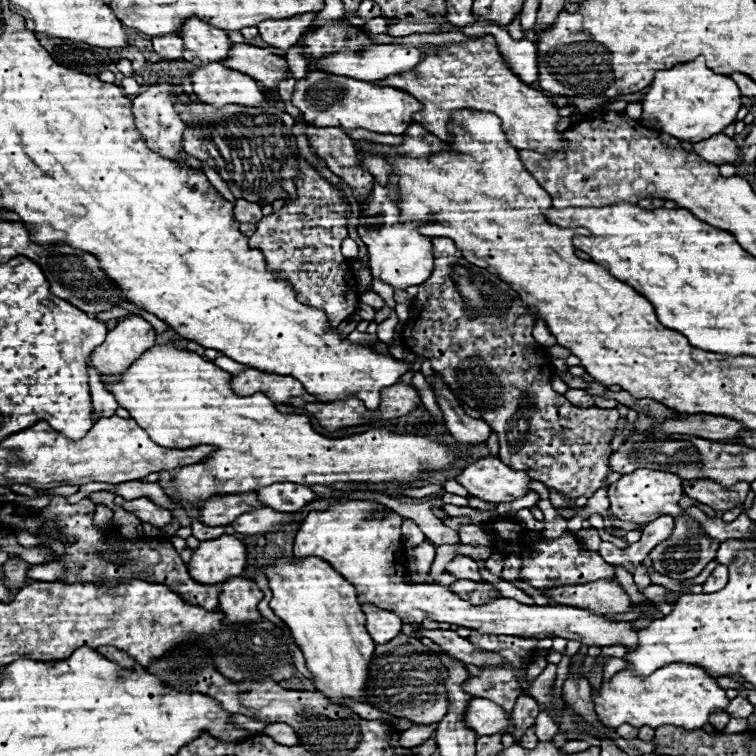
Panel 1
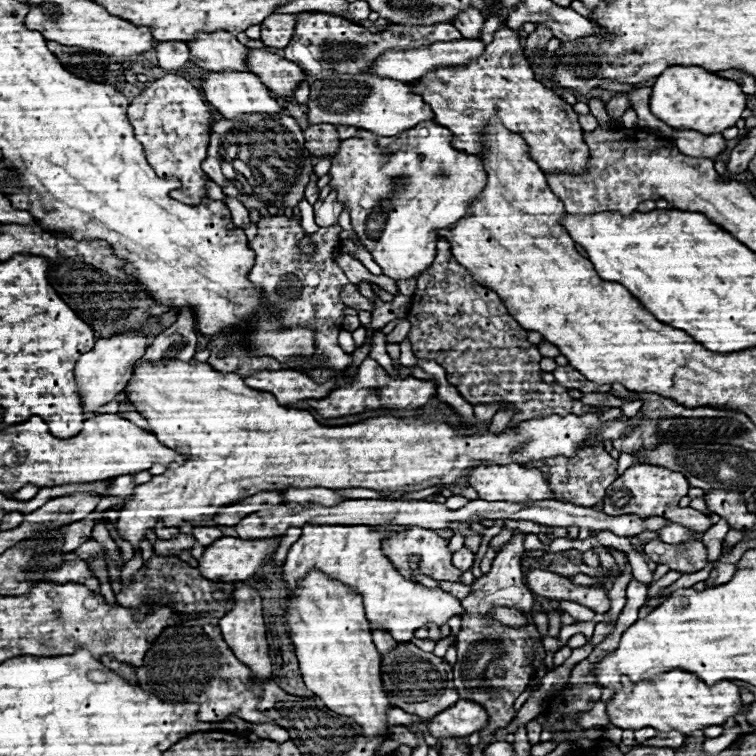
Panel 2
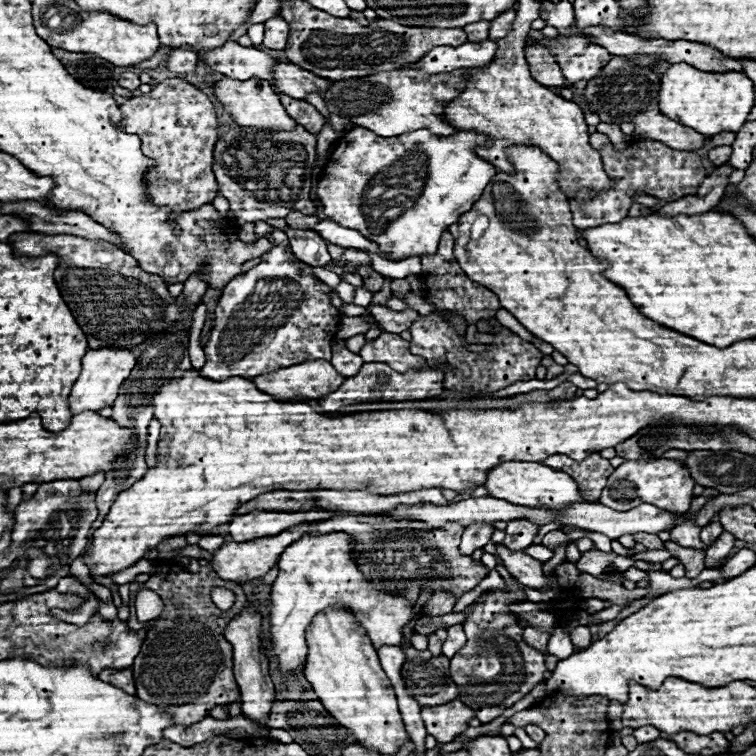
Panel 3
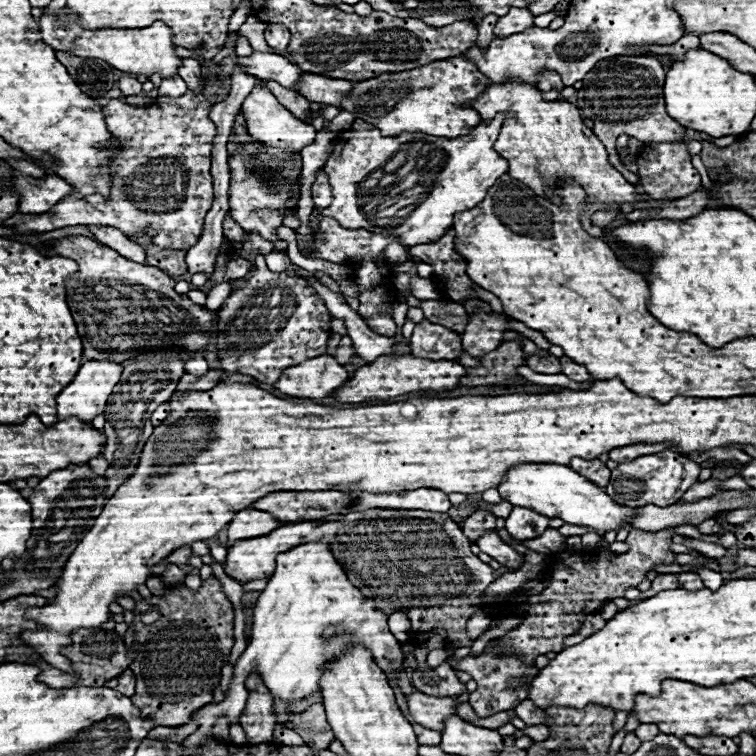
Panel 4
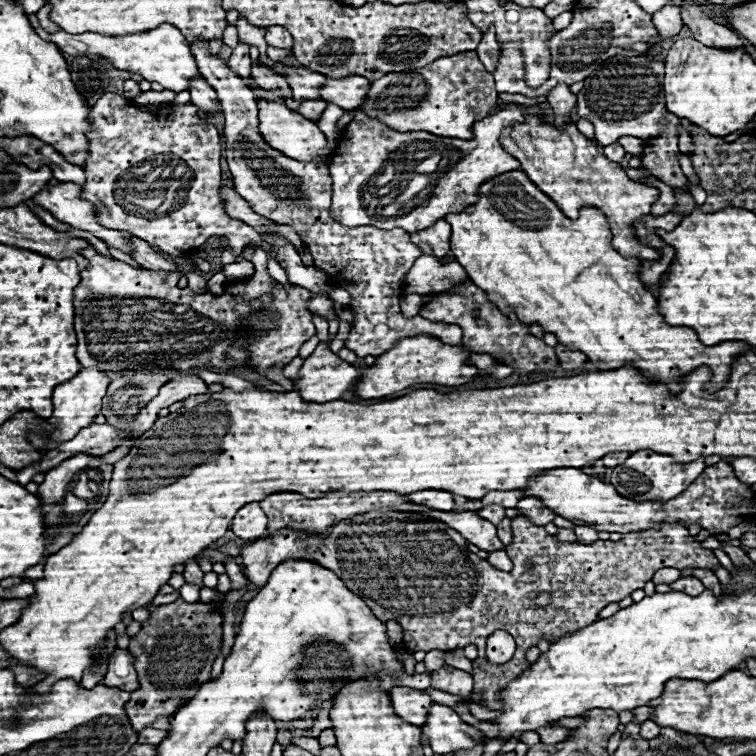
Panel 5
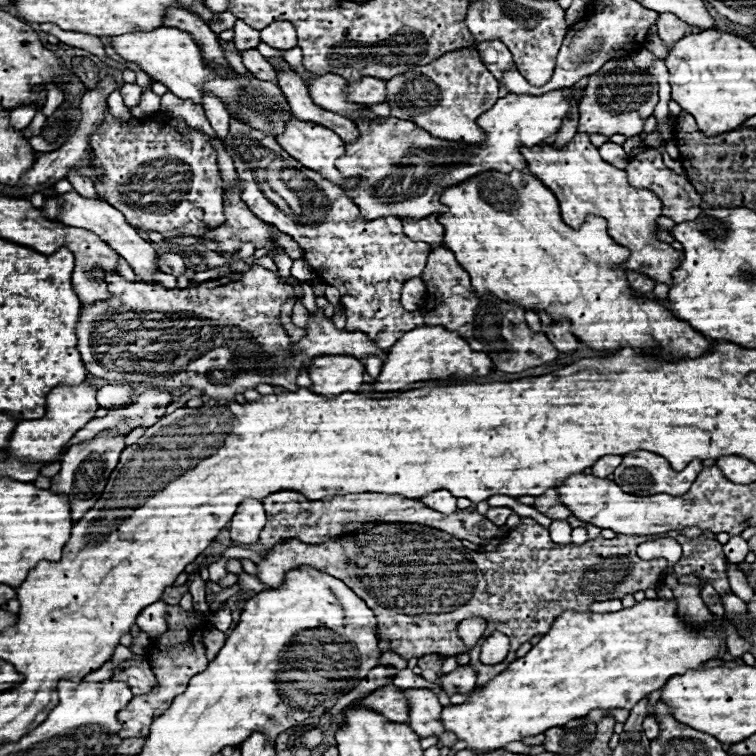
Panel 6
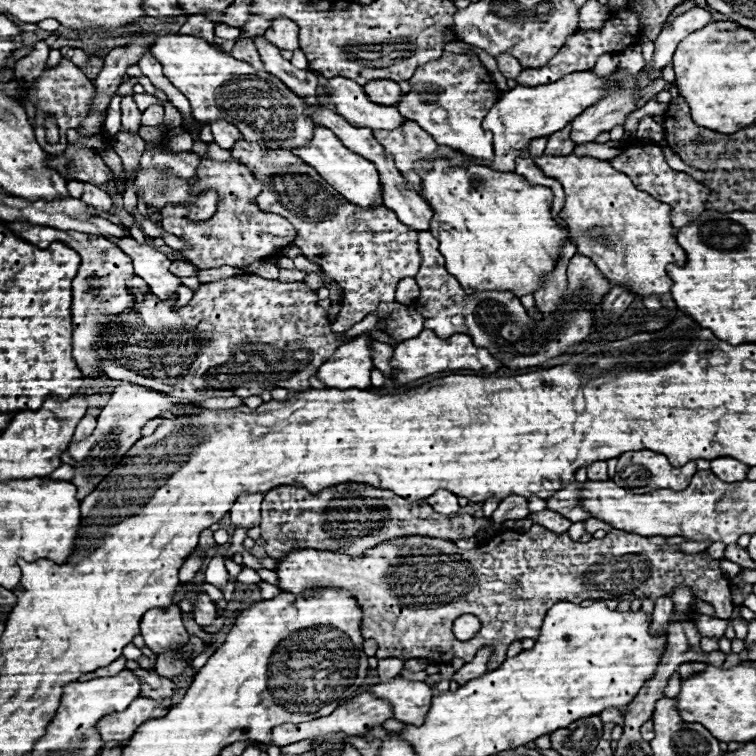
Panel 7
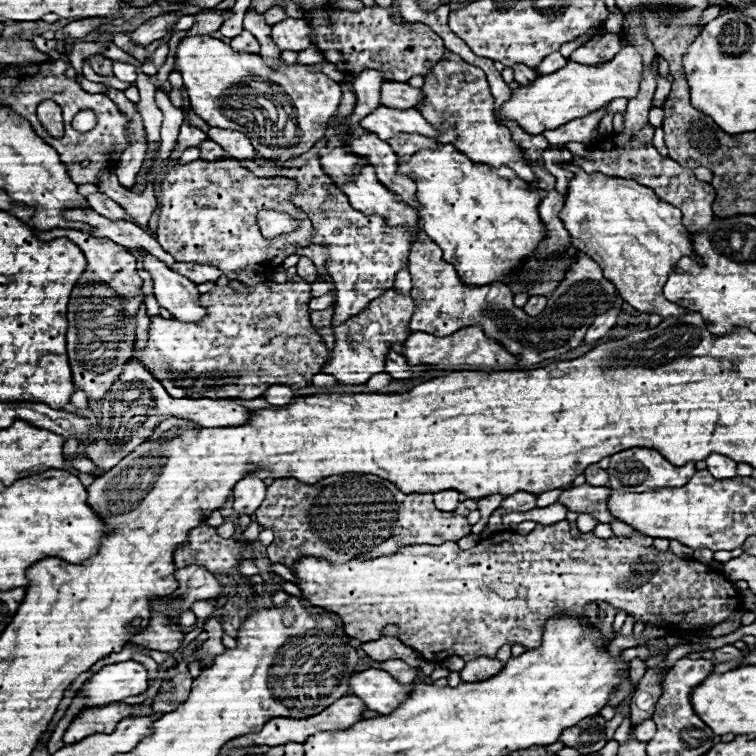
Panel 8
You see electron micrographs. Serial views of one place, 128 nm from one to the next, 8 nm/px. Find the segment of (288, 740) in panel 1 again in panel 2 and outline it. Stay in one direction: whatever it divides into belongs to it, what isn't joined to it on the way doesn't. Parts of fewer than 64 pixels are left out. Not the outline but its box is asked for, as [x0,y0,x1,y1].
[248,724,290,742]

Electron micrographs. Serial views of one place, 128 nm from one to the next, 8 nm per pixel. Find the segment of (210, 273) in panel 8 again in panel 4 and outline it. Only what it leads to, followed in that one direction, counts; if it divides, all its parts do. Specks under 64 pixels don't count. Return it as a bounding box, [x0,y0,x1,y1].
[86,224,146,264]

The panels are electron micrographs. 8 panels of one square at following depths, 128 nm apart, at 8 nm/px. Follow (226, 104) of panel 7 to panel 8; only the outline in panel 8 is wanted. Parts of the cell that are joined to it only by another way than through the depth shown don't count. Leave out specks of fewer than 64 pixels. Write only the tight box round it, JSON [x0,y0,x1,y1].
[174,36,342,160]

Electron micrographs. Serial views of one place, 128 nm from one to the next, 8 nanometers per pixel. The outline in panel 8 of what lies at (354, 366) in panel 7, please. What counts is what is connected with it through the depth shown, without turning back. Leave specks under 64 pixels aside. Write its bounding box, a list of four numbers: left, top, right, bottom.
[322,290,414,386]

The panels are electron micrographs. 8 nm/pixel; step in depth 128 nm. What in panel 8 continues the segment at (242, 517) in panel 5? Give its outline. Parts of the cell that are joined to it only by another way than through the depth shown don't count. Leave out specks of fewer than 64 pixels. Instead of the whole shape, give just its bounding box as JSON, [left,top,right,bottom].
[232,474,266,516]

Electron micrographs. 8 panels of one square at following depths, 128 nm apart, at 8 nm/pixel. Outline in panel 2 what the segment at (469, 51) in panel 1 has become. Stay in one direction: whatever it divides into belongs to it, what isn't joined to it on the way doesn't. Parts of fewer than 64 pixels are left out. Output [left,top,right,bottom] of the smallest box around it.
[412,26,588,174]

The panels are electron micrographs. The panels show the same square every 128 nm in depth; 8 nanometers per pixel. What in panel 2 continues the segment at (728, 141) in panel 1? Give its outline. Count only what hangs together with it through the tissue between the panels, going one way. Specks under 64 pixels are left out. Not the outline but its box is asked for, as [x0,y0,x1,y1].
[674,130,726,158]

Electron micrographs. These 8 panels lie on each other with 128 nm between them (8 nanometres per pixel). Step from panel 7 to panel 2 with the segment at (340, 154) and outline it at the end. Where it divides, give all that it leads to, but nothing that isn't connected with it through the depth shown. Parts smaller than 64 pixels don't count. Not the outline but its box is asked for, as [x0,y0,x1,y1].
[200,72,282,120]

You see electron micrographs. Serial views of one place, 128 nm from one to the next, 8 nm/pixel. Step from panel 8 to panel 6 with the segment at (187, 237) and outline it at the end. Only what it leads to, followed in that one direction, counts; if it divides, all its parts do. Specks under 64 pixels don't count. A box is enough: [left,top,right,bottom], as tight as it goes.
[202,182,274,254]

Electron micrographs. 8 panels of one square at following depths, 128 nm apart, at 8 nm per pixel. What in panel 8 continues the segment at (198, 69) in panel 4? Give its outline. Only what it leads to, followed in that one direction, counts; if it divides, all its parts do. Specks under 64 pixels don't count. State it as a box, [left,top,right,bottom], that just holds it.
[208,128,254,160]

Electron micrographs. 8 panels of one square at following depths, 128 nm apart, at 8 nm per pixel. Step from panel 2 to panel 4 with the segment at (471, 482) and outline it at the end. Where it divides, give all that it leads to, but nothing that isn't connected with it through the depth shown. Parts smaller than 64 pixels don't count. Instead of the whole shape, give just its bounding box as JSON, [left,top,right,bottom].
[498,464,634,534]

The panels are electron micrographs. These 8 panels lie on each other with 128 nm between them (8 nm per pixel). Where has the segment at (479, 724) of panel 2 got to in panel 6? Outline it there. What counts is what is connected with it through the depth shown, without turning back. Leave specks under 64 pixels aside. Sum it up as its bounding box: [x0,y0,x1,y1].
[360,686,408,722]

